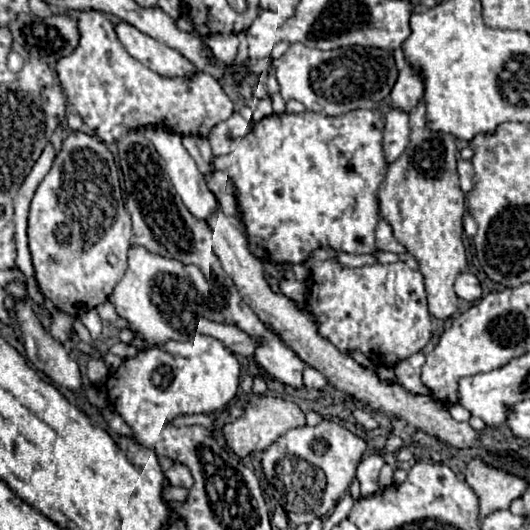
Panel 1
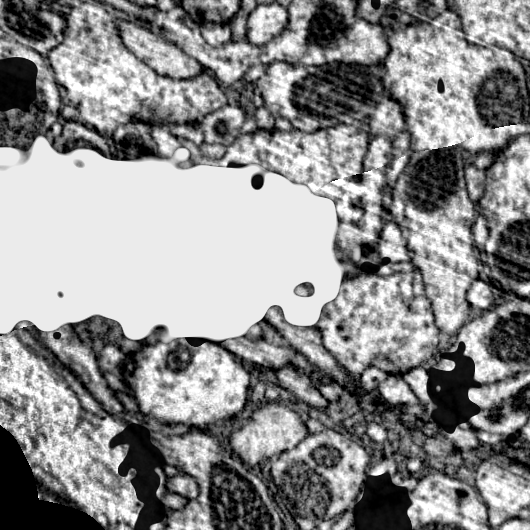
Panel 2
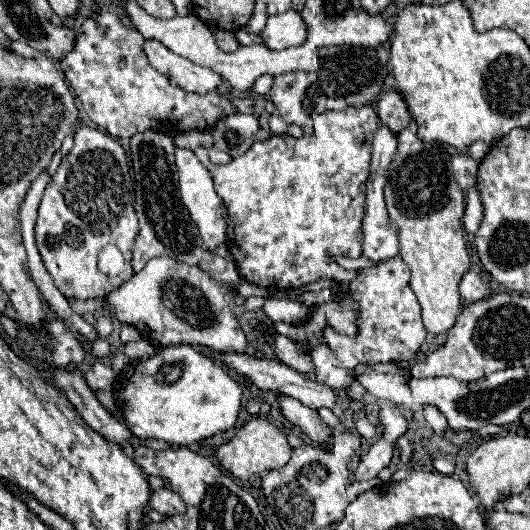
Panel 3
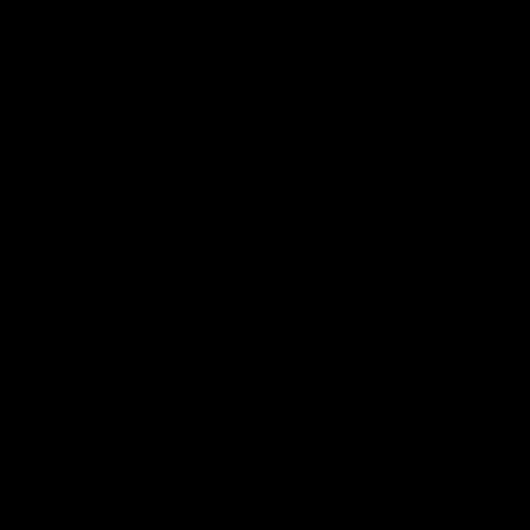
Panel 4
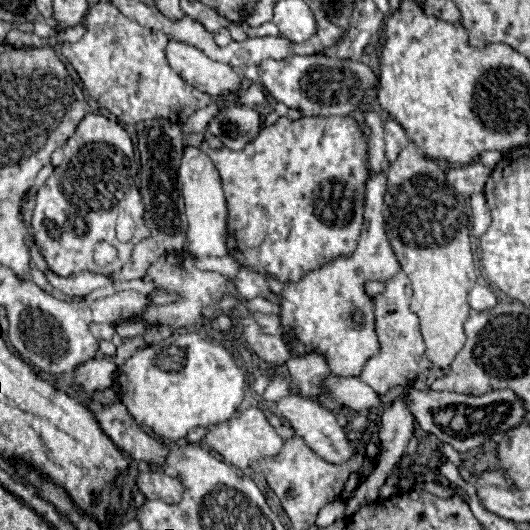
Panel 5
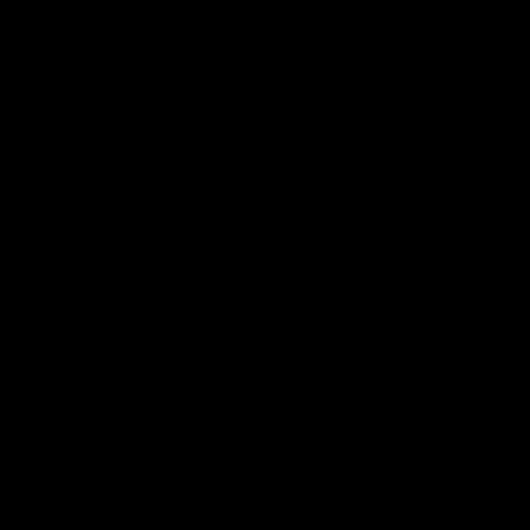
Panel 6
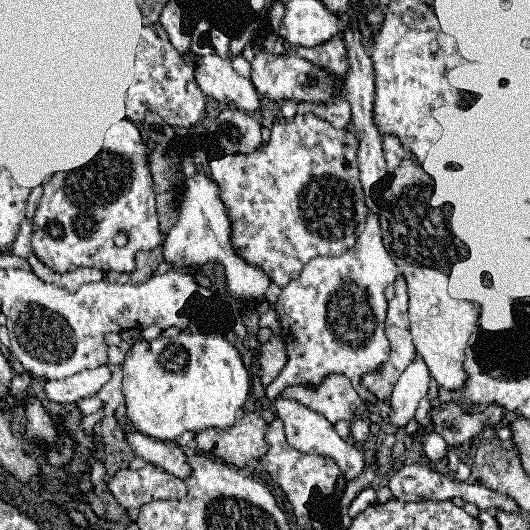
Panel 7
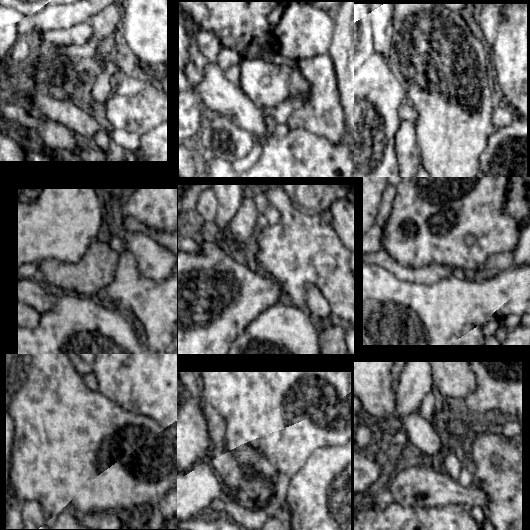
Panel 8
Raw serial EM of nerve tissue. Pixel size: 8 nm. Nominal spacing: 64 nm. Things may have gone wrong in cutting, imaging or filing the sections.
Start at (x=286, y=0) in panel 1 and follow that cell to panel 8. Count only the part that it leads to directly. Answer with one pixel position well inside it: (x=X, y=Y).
(x=305, y=31)

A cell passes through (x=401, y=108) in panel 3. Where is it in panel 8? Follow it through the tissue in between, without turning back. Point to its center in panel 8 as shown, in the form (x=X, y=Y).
(x=34, y=518)

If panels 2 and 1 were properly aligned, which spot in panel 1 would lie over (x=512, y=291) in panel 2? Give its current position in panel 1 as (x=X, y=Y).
(x=505, y=281)

